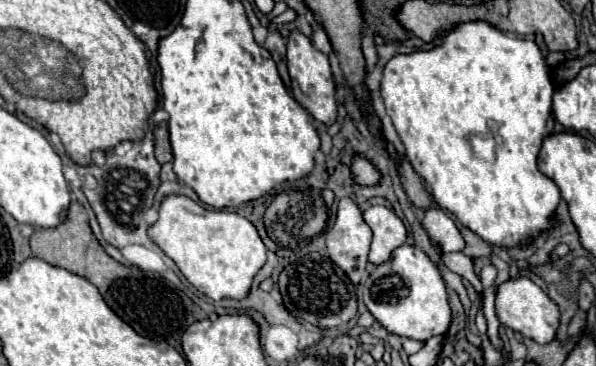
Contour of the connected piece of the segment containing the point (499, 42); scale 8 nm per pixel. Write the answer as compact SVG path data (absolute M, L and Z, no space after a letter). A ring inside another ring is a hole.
M484 20L464 22L464 24L458 24L458 26L450 28L448 32L444 32L438 38L438 44L432 50L416 50L412 54L396 54L392 60L388 60L388 64L384 66L382 82L380 82L380 92L382 92L382 98L384 98L386 114L392 118L392 124L394 124L404 148L406 148L410 164L422 176L422 180L430 184L434 202L448 208L460 220L462 226L470 228L474 234L478 234L482 240L486 240L492 246L514 246L514 244L526 242L528 238L534 238L536 234L550 228L552 214L558 208L560 190L552 182L552 178L548 178L546 174L542 174L538 170L536 158L538 158L542 140L548 134L554 132L554 116L552 116L554 86L550 82L548 66L542 58L542 52L534 42L524 40L524 38L510 38L506 32L502 32L500 28L496 28L496 26L492 26L490 22L484 22ZM490 120L500 126L500 138L504 140L504 142L500 142L500 146L496 146L496 142L492 142L492 138L480 138L480 134L484 134L484 126L488 126Z

